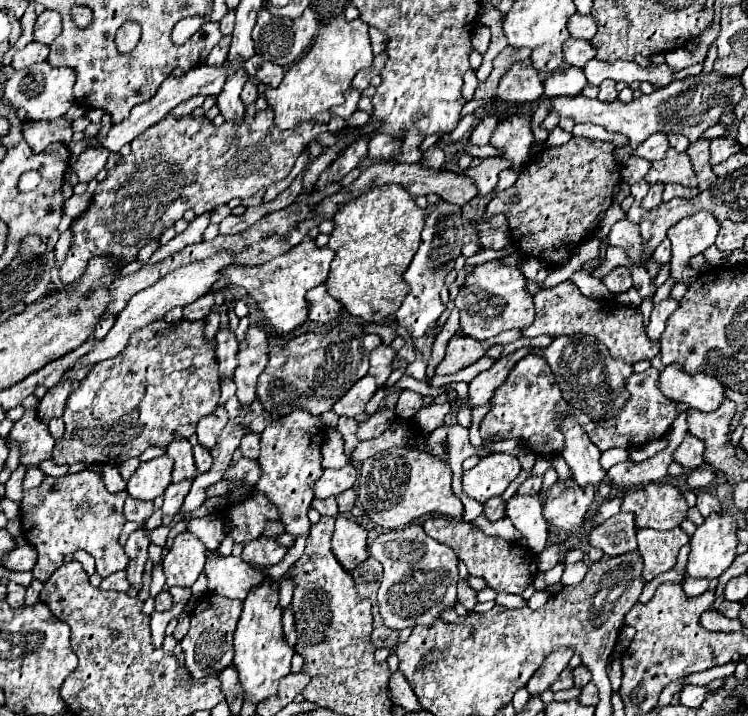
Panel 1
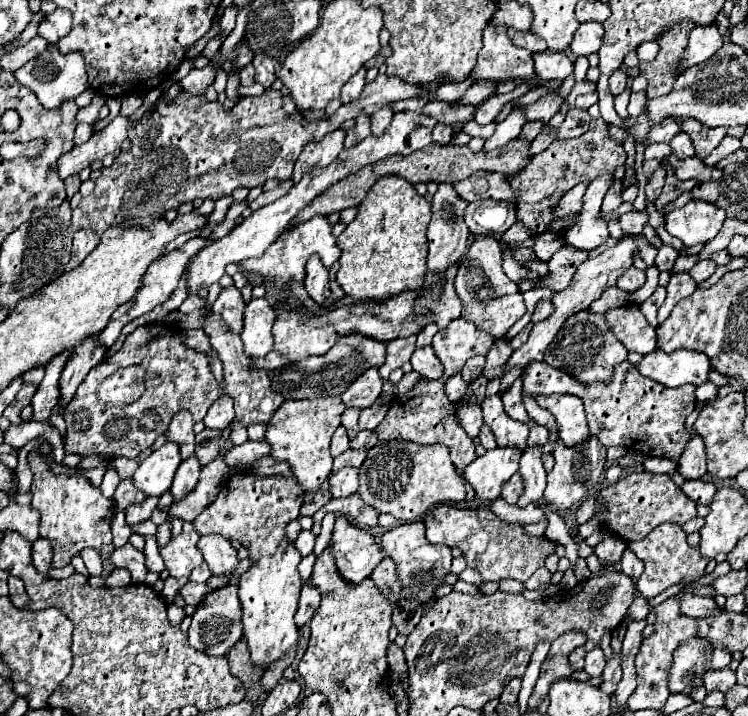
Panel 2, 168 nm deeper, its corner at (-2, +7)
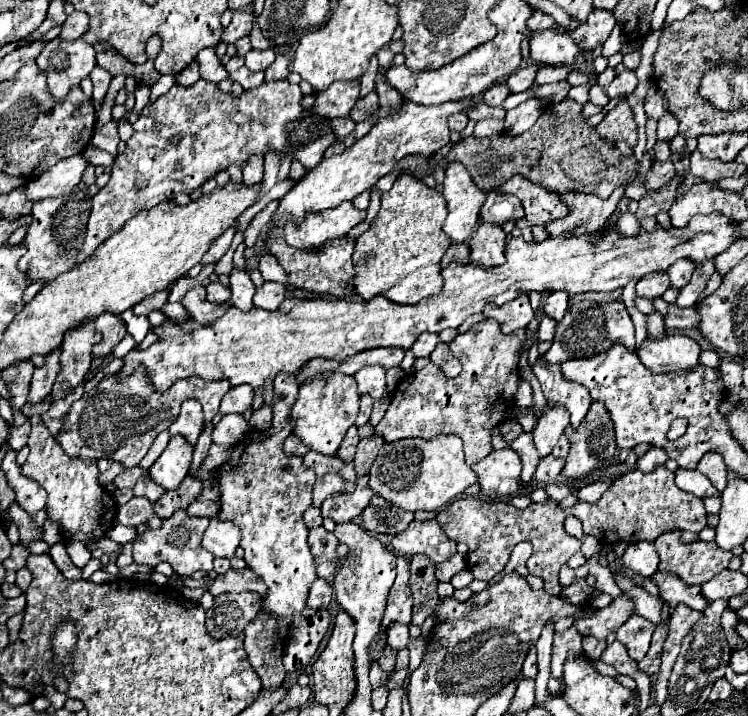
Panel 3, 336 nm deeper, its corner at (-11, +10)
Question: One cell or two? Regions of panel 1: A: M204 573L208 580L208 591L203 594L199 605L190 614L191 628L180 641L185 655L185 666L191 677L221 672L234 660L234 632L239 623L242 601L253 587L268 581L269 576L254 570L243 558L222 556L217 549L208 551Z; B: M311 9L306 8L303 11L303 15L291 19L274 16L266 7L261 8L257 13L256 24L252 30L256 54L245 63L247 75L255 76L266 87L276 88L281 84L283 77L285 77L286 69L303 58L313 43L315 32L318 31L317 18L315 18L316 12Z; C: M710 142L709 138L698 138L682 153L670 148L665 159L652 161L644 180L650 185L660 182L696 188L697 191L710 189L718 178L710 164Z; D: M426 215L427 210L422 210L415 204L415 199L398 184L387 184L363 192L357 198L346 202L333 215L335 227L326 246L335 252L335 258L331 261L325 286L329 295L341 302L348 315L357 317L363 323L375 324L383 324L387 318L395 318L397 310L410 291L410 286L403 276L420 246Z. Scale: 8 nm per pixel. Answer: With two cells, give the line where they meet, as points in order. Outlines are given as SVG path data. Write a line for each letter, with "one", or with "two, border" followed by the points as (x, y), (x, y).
A: two, border (207, 592), (235, 597), (241, 601)
B: two, border (256, 54), (258, 53), (265, 60), (272, 61), (285, 69)
C: two, border (686, 152), (697, 180), (697, 189)
D: one

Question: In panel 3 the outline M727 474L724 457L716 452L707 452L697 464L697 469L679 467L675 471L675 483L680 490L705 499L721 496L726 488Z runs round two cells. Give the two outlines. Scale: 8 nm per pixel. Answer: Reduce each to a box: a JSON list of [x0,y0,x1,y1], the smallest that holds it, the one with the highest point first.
[[697,452,728,493],[675,467,721,499]]

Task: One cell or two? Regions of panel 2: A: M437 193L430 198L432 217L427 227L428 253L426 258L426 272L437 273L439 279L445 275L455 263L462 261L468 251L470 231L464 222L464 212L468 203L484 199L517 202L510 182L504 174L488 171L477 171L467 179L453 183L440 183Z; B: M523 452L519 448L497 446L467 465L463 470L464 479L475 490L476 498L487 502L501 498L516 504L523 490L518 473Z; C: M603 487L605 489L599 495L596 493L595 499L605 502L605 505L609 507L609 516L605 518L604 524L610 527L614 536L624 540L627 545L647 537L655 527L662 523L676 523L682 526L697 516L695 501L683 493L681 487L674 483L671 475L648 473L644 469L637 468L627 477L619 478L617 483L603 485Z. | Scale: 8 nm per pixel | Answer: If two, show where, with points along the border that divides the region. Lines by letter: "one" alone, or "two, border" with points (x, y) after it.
A: two, border (450, 183), (454, 190), (468, 202)
B: two, border (517, 473), (515, 472), (501, 486), (500, 497)
C: one

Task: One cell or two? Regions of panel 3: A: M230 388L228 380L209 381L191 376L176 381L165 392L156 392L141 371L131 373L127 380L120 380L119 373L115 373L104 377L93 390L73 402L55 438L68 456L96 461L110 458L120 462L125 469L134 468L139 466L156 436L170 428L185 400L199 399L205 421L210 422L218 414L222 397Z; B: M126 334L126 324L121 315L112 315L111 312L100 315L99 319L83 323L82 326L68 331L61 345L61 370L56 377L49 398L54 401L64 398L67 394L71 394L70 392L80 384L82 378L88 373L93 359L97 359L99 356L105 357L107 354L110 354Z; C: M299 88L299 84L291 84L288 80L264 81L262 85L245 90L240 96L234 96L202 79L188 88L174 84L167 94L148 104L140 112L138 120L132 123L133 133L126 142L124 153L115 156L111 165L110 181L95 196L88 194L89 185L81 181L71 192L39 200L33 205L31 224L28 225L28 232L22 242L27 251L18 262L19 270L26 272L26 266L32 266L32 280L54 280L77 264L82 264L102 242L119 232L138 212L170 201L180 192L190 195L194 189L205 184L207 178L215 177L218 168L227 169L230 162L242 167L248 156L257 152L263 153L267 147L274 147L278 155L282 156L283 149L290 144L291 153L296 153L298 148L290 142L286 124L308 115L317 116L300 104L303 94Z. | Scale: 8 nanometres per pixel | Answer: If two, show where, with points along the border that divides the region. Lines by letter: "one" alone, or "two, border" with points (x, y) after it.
A: one
B: two, border (94, 320), (94, 327), (100, 333), (100, 340), (91, 349), (93, 358)
C: two, border (92, 197), (83, 242), (75, 254), (76, 264)

